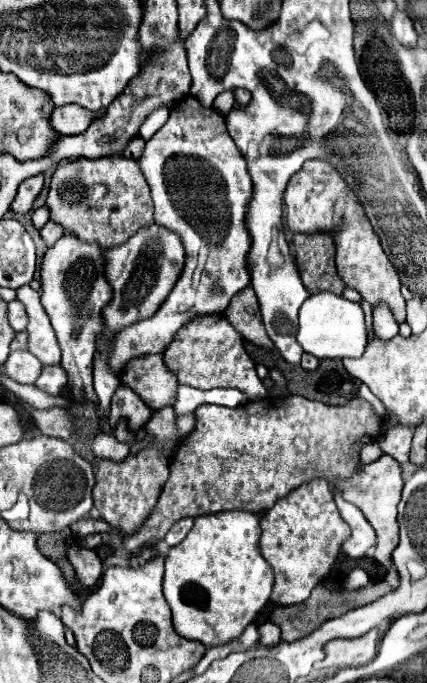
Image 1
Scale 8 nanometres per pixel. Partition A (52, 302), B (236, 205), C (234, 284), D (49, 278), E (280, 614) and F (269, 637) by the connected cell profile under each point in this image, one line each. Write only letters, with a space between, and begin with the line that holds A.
A D
B C
E
F

